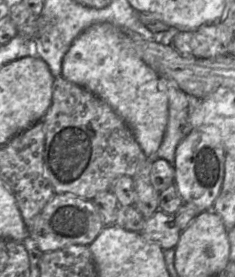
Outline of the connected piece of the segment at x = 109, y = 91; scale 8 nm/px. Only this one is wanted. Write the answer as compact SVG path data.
M108 22L84 30L63 57L62 76L106 102L130 128L143 153L157 157L168 121L168 96L162 78L138 56L125 30Z

